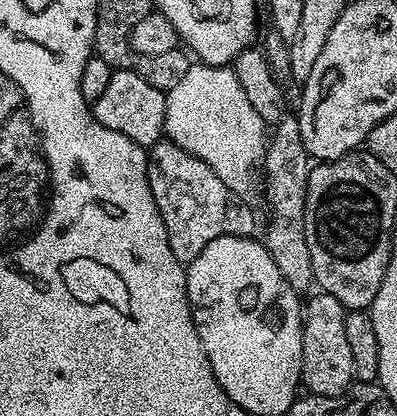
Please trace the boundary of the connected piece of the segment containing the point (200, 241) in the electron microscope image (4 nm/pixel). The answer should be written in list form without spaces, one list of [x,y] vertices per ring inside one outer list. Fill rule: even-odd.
[[[162,139],[152,146],[148,150],[147,160],[151,195],[159,207],[159,215],[167,227],[171,251],[177,261],[182,263],[193,261],[195,255],[199,255],[199,251],[203,251],[203,247],[207,247],[207,243],[211,243],[211,239],[247,237],[254,232],[252,230],[253,213],[249,210],[248,203],[238,194],[233,193],[231,187],[227,187],[227,183],[223,183],[223,179],[219,179],[219,175],[215,175],[215,171],[211,171],[211,167],[207,167],[207,163],[203,163],[195,155],[183,151],[174,141],[168,139]]]

